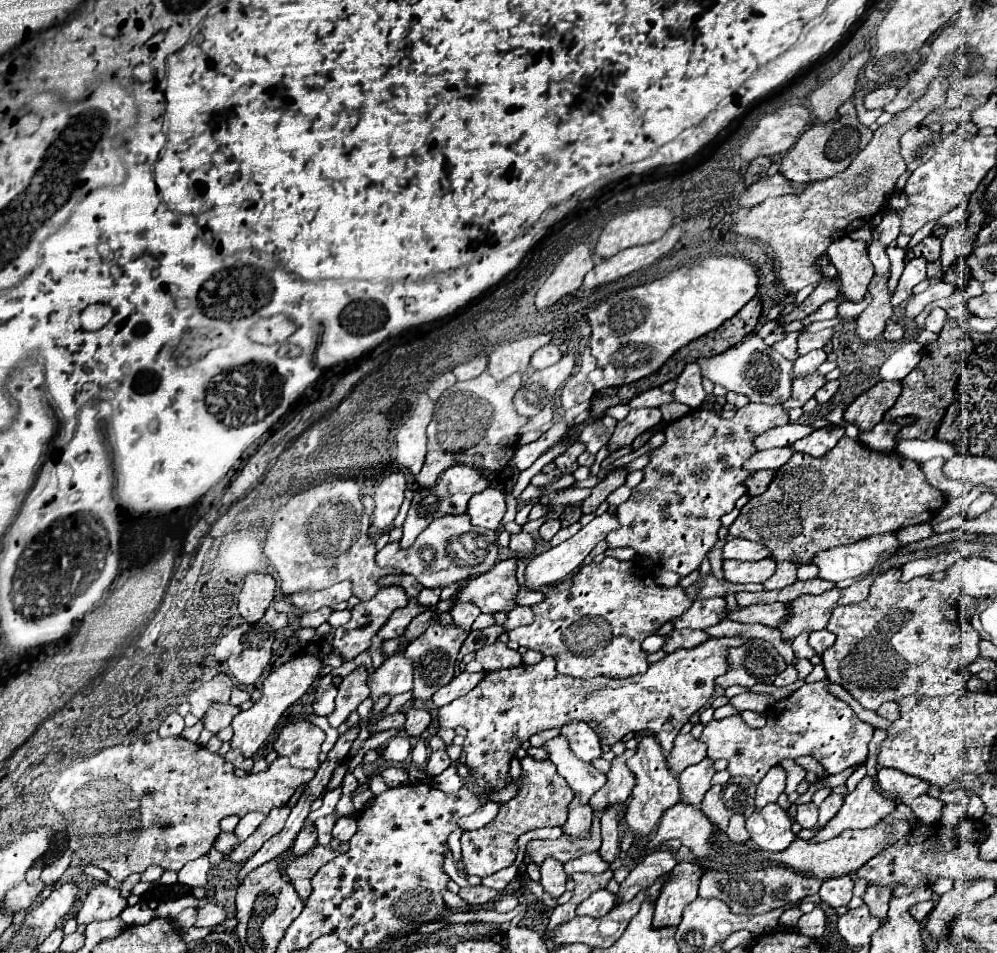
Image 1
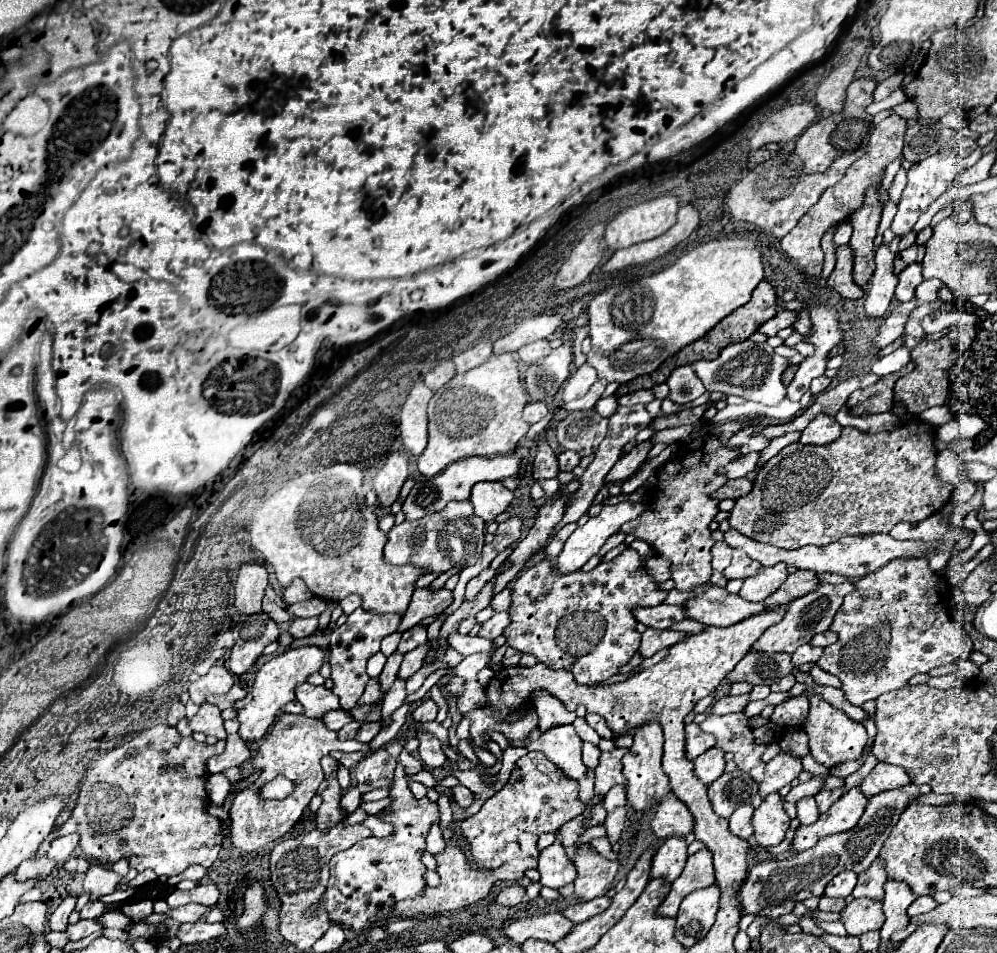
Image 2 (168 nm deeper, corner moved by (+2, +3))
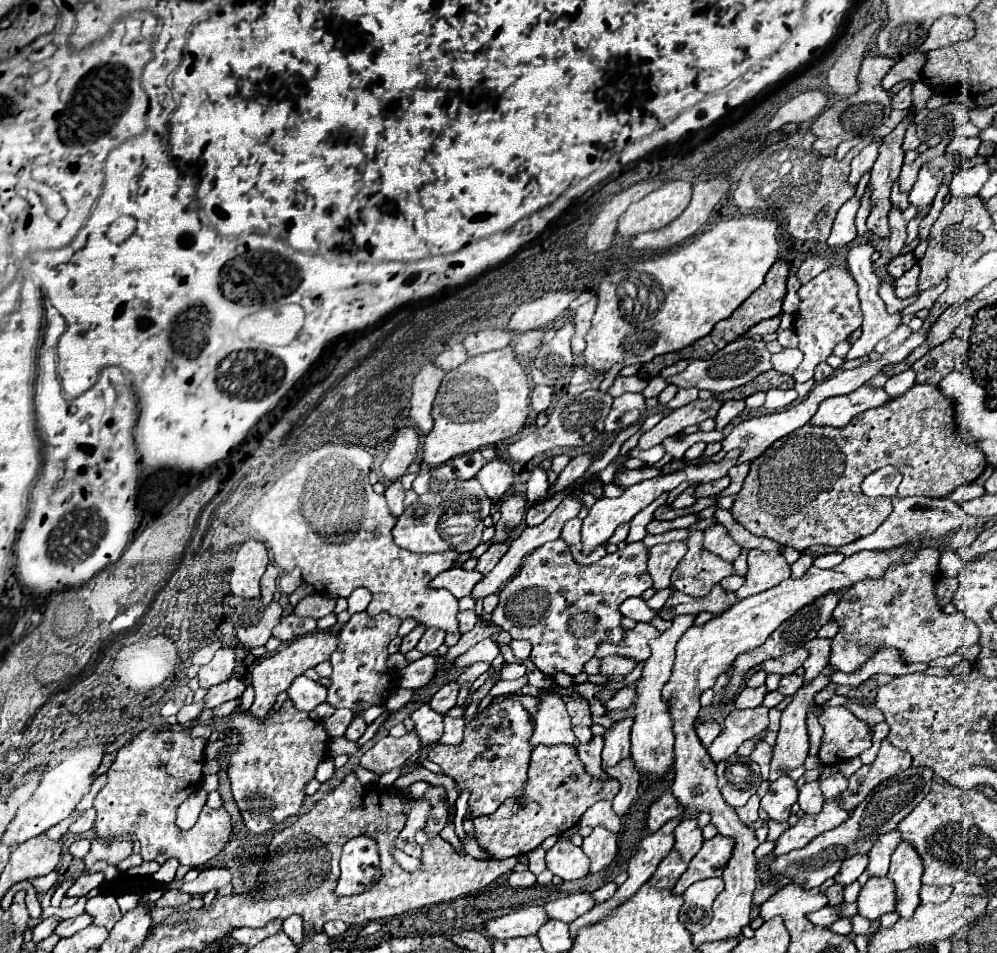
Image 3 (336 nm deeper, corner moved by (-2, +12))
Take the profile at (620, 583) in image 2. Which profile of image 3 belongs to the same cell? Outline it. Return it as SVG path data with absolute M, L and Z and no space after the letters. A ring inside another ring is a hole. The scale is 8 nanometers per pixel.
M555 539L551 543L545 543L543 547L537 547L531 555L523 559L519 573L499 591L499 603L491 613L491 621L507 631L513 639L527 639L533 645L529 659L543 675L553 677L557 671L563 671L575 677L595 655L601 641L621 643L623 627L619 605L627 597L641 595L651 585L653 583L647 573L647 547L641 541L629 543L625 545L625 549L613 555L605 555L593 565L579 565L567 551L567 543L563 539Z

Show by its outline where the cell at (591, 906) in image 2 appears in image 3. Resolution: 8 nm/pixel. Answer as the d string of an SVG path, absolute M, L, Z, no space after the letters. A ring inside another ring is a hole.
M573 893L569 897L549 901L545 905L545 911L547 911L549 919L559 919L559 921L565 921L565 923L573 923L577 917L587 913L593 905L595 905L595 901L591 899L589 893Z

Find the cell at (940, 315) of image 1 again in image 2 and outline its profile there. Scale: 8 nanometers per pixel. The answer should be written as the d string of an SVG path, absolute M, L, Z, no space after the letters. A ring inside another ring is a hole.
M909 318L907 324L905 324L905 334L907 334L905 346L907 346L907 348L915 348L915 346L919 344L919 340L925 336L925 332L923 332L923 328L921 328L921 320Z

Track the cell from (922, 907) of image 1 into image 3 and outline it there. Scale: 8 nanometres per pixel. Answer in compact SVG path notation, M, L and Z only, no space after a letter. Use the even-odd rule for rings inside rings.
M923 885L921 887L921 903L943 903L951 897L951 891L953 891L951 885L941 885L941 887Z

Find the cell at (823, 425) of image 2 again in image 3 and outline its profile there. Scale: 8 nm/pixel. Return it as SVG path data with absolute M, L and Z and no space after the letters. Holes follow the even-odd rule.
M869 383L861 385L851 395L831 397L819 405L819 411L811 419L813 425L831 425L831 427L845 427L855 415L883 405L889 401L889 395L881 387L871 387Z

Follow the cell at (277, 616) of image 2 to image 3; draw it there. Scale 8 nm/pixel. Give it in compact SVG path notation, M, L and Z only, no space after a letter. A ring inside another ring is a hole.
M271 563L261 577L261 601L263 603L273 601L273 591L277 589L277 579L279 579L279 567Z

